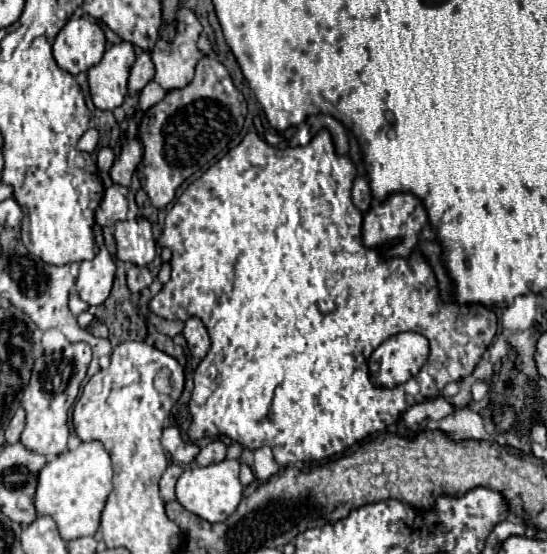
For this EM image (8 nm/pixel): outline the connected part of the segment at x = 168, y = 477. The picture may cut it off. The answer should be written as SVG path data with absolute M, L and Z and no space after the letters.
M170 464L166 468L166 472L162 474L162 480L160 480L160 496L164 502L172 502L174 500L174 486L176 486L176 480L178 476L182 474L182 468L178 464Z

